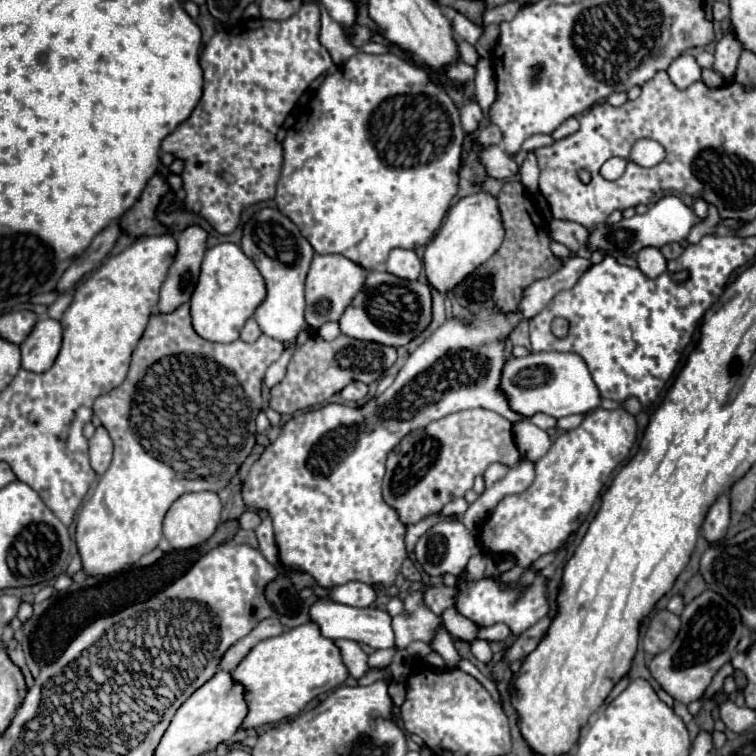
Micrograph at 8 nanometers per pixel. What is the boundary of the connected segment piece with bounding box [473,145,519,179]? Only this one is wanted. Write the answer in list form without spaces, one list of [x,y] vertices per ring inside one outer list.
[[[473,145],[473,147],[481,149],[481,161],[487,169],[489,177],[503,179],[503,177],[511,177],[511,175],[519,173],[519,165],[501,147],[497,147],[497,145],[493,145],[493,147]]]

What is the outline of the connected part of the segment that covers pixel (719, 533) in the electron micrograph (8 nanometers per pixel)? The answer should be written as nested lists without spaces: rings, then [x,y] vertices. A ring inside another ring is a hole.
[[[721,495],[705,517],[703,537],[709,543],[717,543],[719,539],[723,539],[727,527],[729,527],[729,497]]]

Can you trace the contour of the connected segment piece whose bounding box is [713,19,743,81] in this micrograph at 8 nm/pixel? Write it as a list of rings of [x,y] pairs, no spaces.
[[[725,19],[721,25],[723,25],[725,35],[715,45],[715,65],[713,65],[713,71],[719,73],[725,81],[733,81],[733,75],[735,75],[735,69],[737,69],[737,61],[739,61],[739,55],[741,55],[743,47],[735,39],[735,35],[731,33],[729,21]]]

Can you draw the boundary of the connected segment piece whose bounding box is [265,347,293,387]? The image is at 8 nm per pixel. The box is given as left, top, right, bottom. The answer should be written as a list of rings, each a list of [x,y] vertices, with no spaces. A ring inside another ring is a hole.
[[[289,347],[289,349],[281,355],[281,359],[275,361],[275,363],[267,369],[267,373],[265,373],[265,385],[267,385],[267,387],[277,385],[277,383],[285,377],[285,369],[287,369],[287,363],[289,363],[289,359],[291,359],[291,353],[293,353],[293,347]]]

